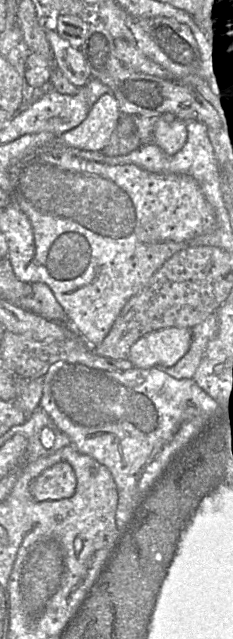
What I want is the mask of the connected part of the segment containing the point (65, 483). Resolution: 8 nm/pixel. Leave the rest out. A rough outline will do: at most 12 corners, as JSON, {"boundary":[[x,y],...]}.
{"boundary":[[68,462],[45,469],[30,484],[36,501],[71,496],[77,485]]}

